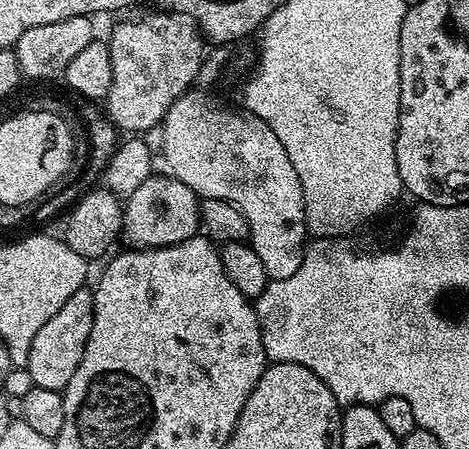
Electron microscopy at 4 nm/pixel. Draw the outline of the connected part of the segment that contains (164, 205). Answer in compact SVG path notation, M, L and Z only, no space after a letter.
M153 173L146 181L142 181L139 189L134 189L126 197L124 208L124 230L122 239L129 248L139 249L141 247L165 247L174 245L178 241L186 241L191 235L197 234L201 230L200 225L200 204L201 200L182 181L173 179L167 173Z

